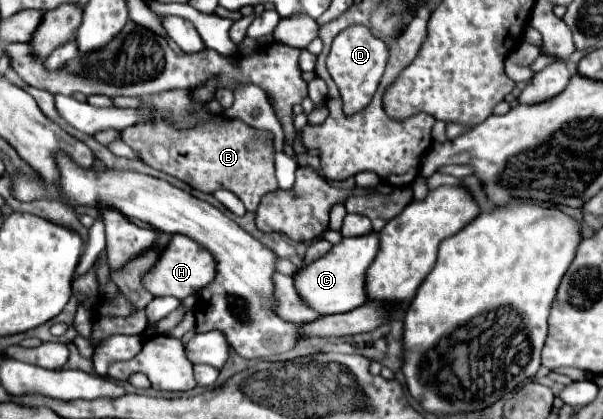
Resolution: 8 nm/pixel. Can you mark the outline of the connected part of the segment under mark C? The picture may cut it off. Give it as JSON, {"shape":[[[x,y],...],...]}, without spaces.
{"shape":[[[378,233],[364,237],[344,237],[342,243],[334,245],[330,253],[322,255],[312,263],[302,263],[294,273],[294,287],[298,289],[302,301],[314,307],[316,313],[334,315],[346,313],[364,303],[364,273],[378,253]]]}

